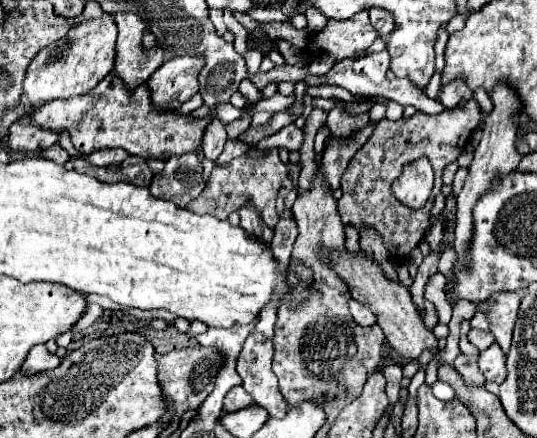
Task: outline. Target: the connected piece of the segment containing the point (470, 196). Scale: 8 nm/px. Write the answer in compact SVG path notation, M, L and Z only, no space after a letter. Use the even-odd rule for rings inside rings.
M499 85L491 93L491 101L493 101L493 111L487 117L487 123L485 123L485 129L483 129L483 139L481 139L481 143L475 151L475 159L469 165L469 175L465 179L465 187L457 197L457 225L455 225L455 241L453 241L453 247L457 251L457 259L463 259L463 255L467 255L469 245L471 245L471 235L473 235L471 209L487 193L489 187L497 185L499 179L503 179L503 175L511 173L521 161L521 155L515 149L519 99L515 99L515 93L507 85Z

